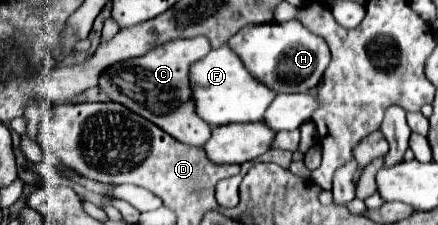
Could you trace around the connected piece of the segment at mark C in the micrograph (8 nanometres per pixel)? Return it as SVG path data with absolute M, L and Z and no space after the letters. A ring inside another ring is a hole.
M205 37L175 39L169 43L157 45L155 49L151 49L141 57L125 59L107 67L99 75L99 89L111 101L121 103L133 113L153 121L177 141L185 145L201 147L211 133L211 125L205 121L199 121L197 113L193 113L193 99L191 99L187 73L189 73L189 65L205 57L209 51L211 51L211 45Z

